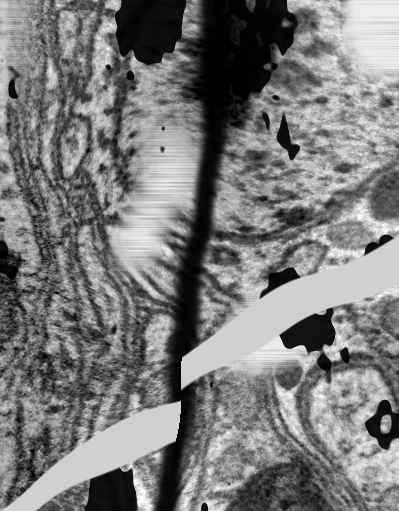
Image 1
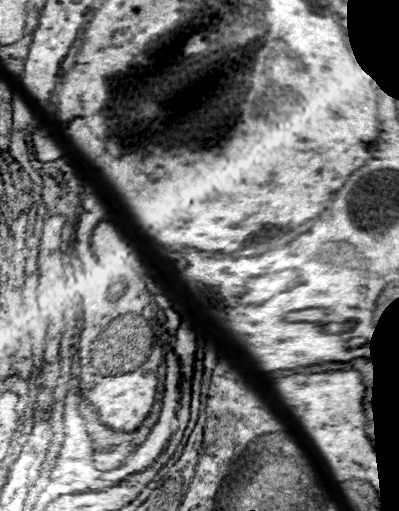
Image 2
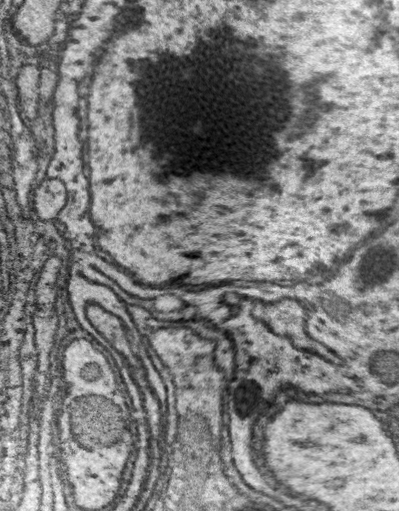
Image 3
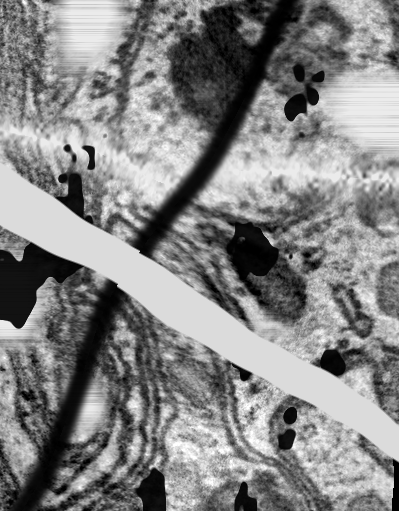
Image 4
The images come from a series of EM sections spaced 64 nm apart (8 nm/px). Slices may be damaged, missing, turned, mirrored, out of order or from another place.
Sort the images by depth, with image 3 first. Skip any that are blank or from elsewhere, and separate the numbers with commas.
3, 1, 2, 4

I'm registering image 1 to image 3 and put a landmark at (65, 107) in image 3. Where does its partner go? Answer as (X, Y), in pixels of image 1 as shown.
(102, 49)

